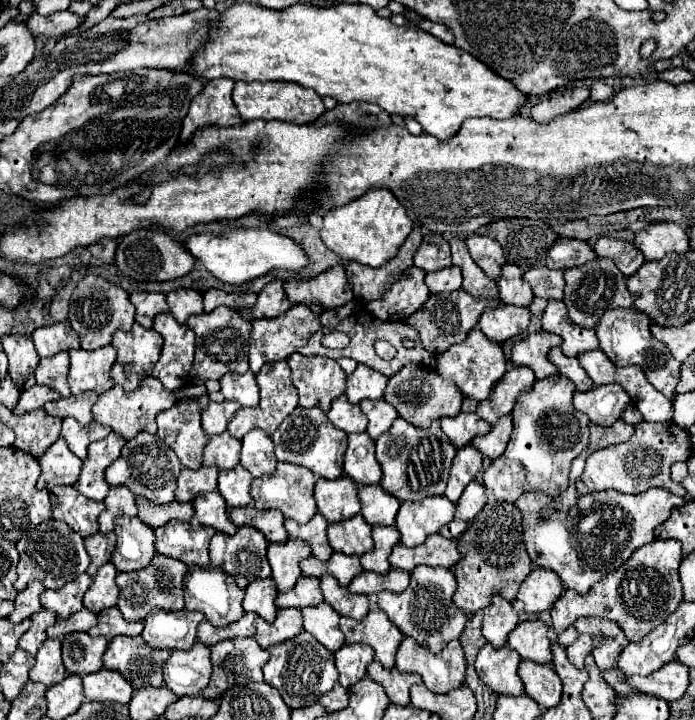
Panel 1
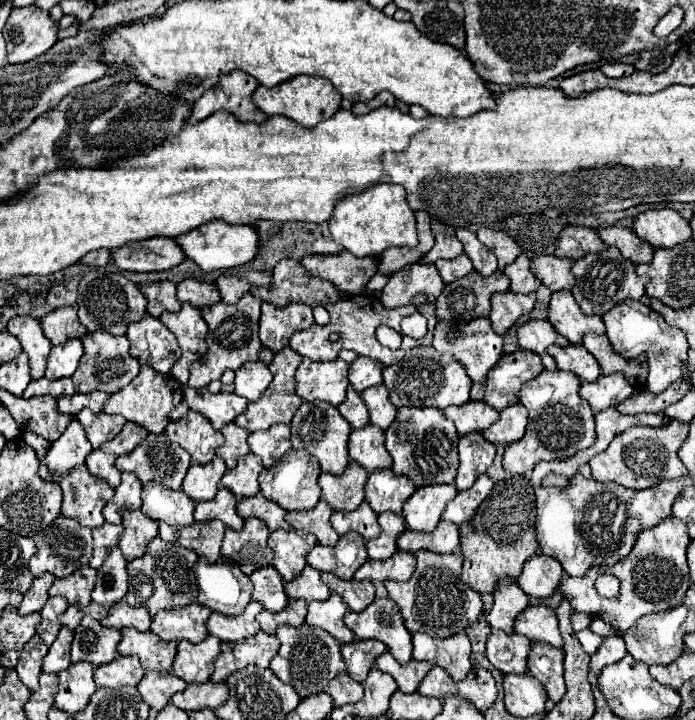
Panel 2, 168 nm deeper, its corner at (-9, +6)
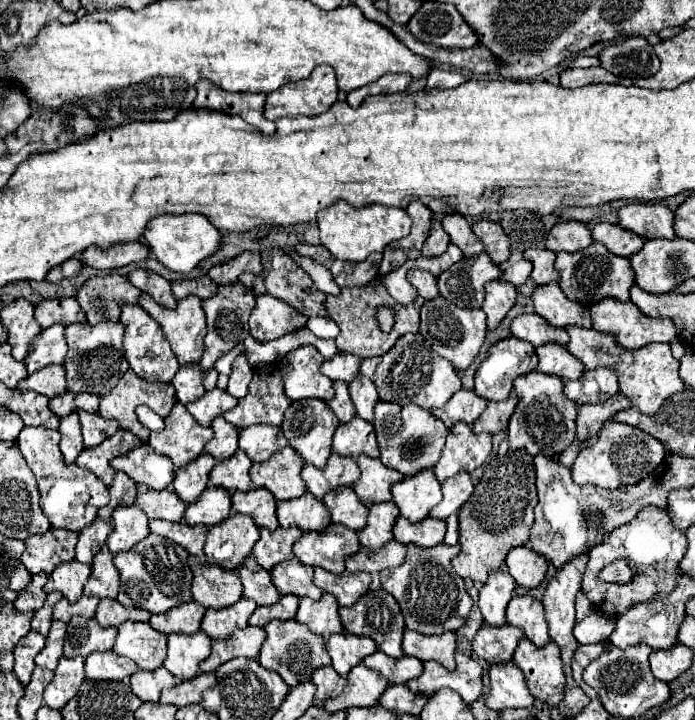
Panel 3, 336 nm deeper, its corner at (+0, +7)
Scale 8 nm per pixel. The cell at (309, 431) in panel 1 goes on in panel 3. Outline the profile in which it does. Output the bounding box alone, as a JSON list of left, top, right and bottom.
[281,399,339,467]

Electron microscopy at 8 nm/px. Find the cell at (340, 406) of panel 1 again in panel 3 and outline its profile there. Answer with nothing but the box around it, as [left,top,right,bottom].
[329,381,355,423]

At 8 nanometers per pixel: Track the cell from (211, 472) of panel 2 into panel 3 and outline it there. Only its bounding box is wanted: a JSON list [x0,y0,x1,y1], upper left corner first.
[173,453,215,503]

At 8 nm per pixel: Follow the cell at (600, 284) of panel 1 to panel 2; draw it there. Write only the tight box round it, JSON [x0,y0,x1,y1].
[572,248,646,316]

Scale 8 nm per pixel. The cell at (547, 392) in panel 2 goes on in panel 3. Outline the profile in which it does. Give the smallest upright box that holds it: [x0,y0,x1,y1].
[507,371,577,459]

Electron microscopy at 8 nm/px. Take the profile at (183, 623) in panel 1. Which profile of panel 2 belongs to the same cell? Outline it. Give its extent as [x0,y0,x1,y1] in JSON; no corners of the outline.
[152,604,210,642]

